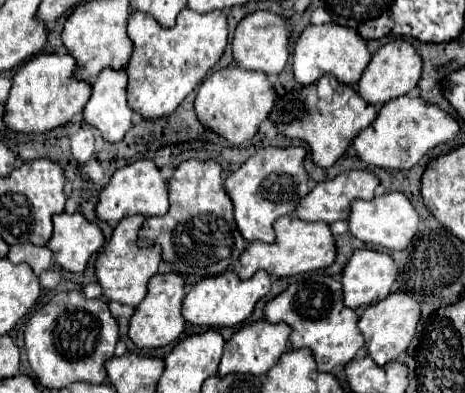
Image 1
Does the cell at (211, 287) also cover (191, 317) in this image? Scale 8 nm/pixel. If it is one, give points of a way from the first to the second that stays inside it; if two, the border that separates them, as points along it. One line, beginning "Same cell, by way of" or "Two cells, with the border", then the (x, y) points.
Same cell, by way of (200, 289)

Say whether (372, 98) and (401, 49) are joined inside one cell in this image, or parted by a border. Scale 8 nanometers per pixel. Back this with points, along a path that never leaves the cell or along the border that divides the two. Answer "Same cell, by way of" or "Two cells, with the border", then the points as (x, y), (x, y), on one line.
Same cell, by way of (395, 76)

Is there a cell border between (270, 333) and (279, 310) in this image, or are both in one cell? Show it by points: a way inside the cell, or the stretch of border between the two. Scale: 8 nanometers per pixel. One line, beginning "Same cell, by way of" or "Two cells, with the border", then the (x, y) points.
Two cells, with the border (264, 319), (270, 323), (283, 323), (291, 327), (291, 333), (288, 339), (289, 348)

